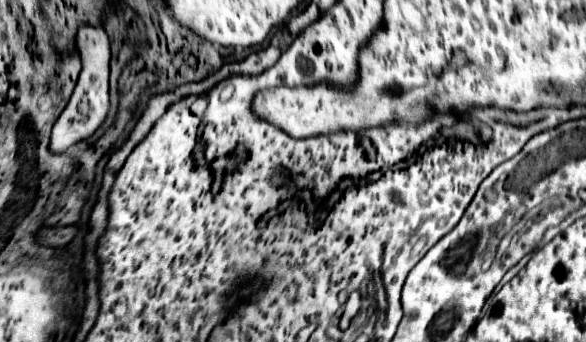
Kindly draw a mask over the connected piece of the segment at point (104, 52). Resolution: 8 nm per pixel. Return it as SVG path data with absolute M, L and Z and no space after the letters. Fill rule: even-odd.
M82 24L82 26L78 26L78 32L76 32L75 47L81 55L82 70L80 70L76 88L74 88L64 112L60 114L60 118L56 120L56 124L52 128L52 142L50 142L52 152L62 152L64 148L92 136L94 130L104 122L104 118L108 114L108 106L110 106L109 62L111 48L108 34L104 32L102 26L94 28L94 26Z

